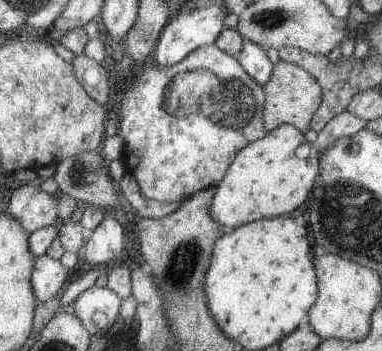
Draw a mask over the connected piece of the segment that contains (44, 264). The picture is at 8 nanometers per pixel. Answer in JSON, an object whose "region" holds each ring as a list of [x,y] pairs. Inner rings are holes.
{"region":[[[44,255],[35,262],[35,269],[31,274],[31,286],[39,303],[60,295],[72,280],[72,272],[67,270],[59,260]]]}

